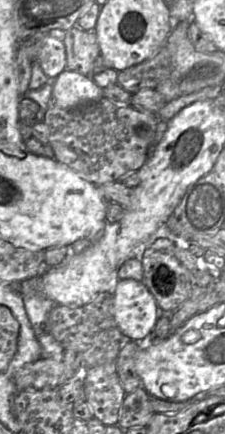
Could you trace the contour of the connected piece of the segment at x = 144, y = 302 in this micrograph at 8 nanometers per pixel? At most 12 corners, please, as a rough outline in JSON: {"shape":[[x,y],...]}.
{"shape":[[120,279],[114,318],[146,343],[162,313],[143,281]]}

